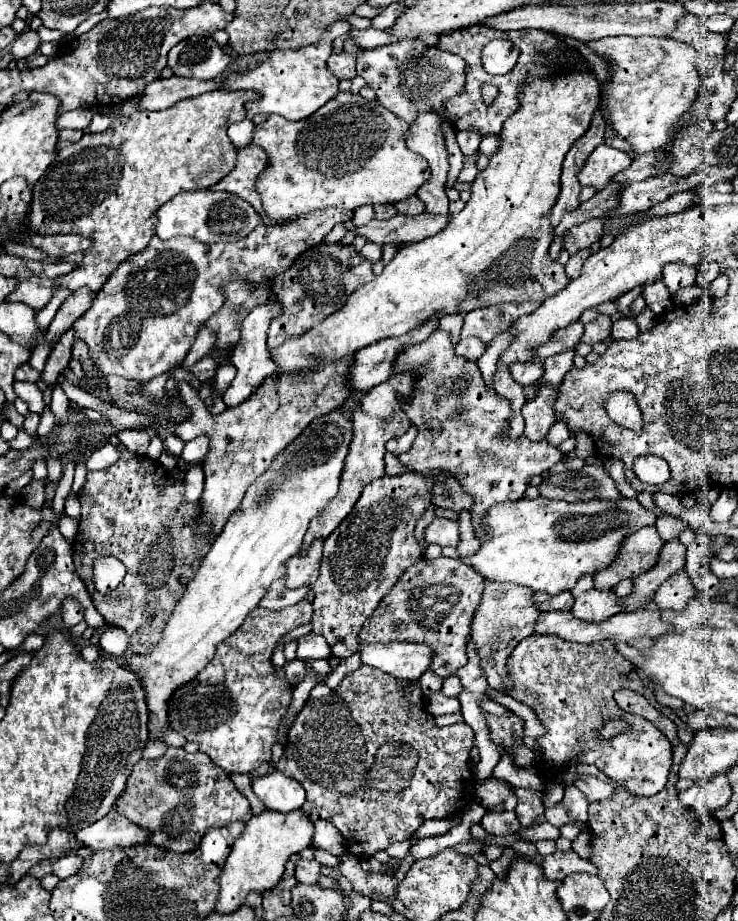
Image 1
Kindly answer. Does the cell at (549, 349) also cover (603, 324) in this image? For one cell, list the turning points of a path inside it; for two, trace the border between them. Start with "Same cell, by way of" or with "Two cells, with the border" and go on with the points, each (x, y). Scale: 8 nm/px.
Two cells, with the border (580, 343), (580, 340), (583, 336), (583, 331), (585, 330), (585, 325)

